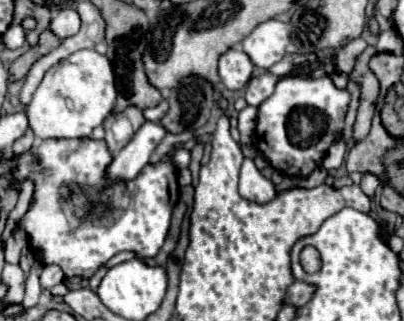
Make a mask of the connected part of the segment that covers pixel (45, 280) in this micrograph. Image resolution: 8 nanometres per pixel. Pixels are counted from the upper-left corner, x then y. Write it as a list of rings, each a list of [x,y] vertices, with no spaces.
[[[45,266],[43,268],[43,274],[41,274],[41,286],[43,288],[49,290],[63,280],[65,280],[65,276],[63,276],[63,270],[59,270],[59,266]]]

